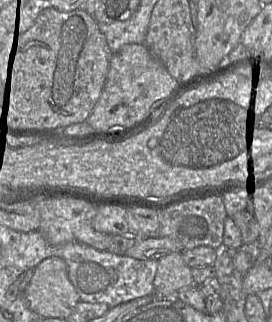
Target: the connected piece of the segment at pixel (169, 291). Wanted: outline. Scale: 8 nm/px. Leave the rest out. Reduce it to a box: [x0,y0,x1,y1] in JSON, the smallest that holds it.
[153,246,217,297]

